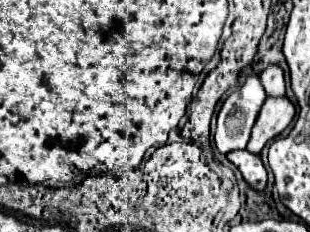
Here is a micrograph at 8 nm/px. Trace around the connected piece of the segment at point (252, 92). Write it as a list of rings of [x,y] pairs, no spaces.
[[[249,76],[247,82],[231,92],[231,96],[223,102],[215,130],[215,146],[223,156],[247,146],[251,128],[265,98],[267,96],[259,84],[259,76]]]

